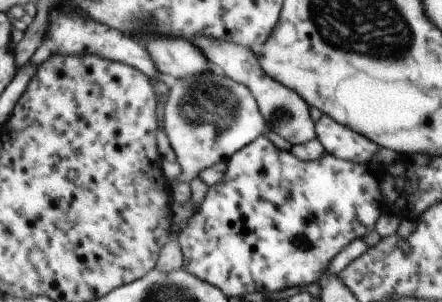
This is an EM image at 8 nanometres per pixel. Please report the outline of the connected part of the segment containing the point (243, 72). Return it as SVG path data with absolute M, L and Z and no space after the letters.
M197 36L197 40L193 40L192 44L201 50L210 63L219 66L228 78L245 86L251 92L261 116L265 118L265 124L270 126L273 132L292 146L305 144L316 139L315 123L311 120L309 113L310 107L301 99L301 96L283 84L275 82L273 78L269 78L261 70L261 66L257 64L257 56L249 48L233 44L233 42L225 42L225 40L211 40L205 36L201 36L201 38Z

